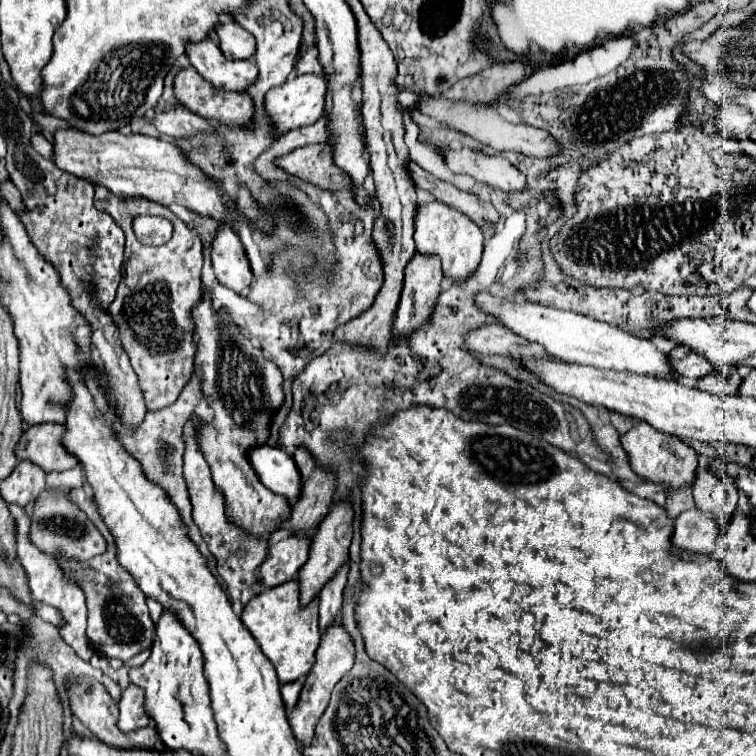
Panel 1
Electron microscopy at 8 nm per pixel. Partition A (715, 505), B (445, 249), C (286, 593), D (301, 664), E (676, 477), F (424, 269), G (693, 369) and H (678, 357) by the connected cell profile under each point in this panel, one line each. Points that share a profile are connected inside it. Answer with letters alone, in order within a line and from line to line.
A
B
C D
E
F
G H

